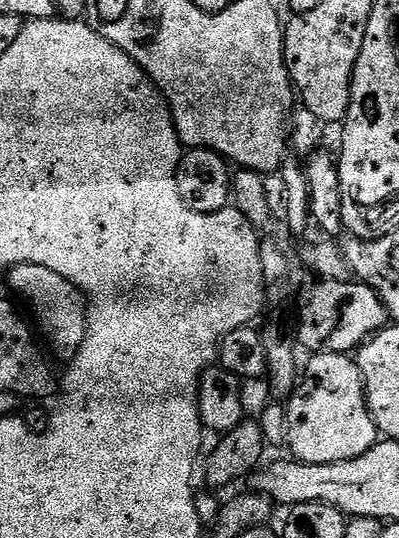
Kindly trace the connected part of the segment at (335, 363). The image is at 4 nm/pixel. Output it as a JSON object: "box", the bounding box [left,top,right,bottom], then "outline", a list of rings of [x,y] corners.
{"box":[286,353,380,463],"outline":[[[316,353],[309,359],[311,361],[307,365],[305,362],[304,372],[301,374],[300,380],[286,405],[286,445],[288,449],[294,452],[292,454],[293,460],[303,461],[304,463],[340,463],[364,455],[373,445],[378,444],[380,434],[370,414],[370,408],[366,406],[366,384],[362,381],[362,372],[358,370],[357,360],[345,353]]]}

